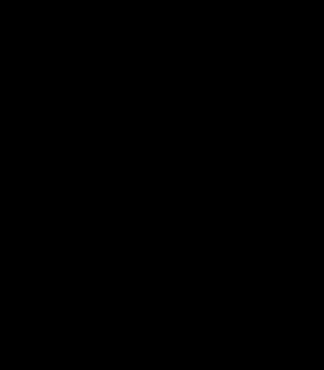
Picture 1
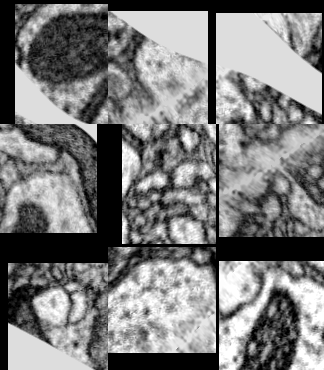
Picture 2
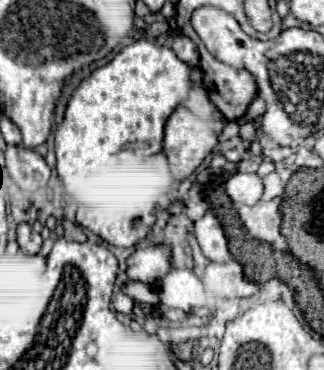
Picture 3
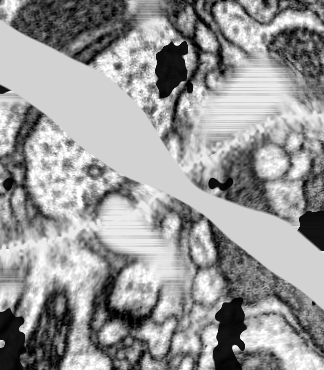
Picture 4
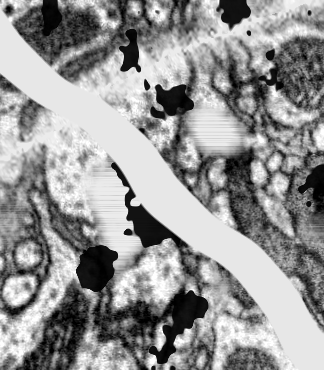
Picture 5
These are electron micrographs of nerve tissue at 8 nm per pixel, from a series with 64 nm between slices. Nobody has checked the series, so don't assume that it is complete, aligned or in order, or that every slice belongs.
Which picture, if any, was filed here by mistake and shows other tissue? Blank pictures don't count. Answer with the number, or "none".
none

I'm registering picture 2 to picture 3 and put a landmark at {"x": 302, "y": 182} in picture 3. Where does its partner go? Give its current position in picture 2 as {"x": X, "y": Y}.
{"x": 106, "y": 302}

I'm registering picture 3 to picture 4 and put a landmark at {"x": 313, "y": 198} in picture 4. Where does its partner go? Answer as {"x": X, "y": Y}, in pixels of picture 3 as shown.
{"x": 282, "y": 222}

